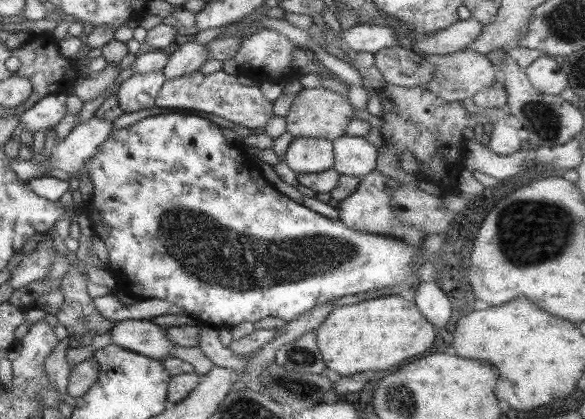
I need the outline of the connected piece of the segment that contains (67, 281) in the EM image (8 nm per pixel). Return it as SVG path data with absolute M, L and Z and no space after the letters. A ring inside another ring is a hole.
M70 266L60 280L60 290L64 299L54 323L65 327L67 333L79 337L87 332L105 334L107 330L113 328L115 323L96 312L91 298L87 295L83 274Z

